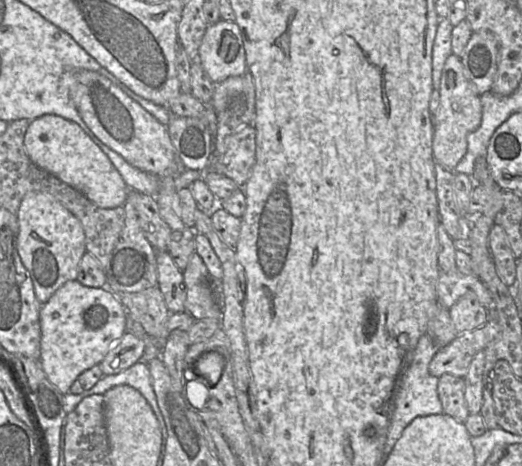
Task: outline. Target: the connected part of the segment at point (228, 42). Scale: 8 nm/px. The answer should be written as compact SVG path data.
M222 19L209 25L199 47L198 61L192 62L199 62L210 80L215 84L223 82L229 77L243 76L247 72L247 64L243 38L238 25L234 21L225 21Z

